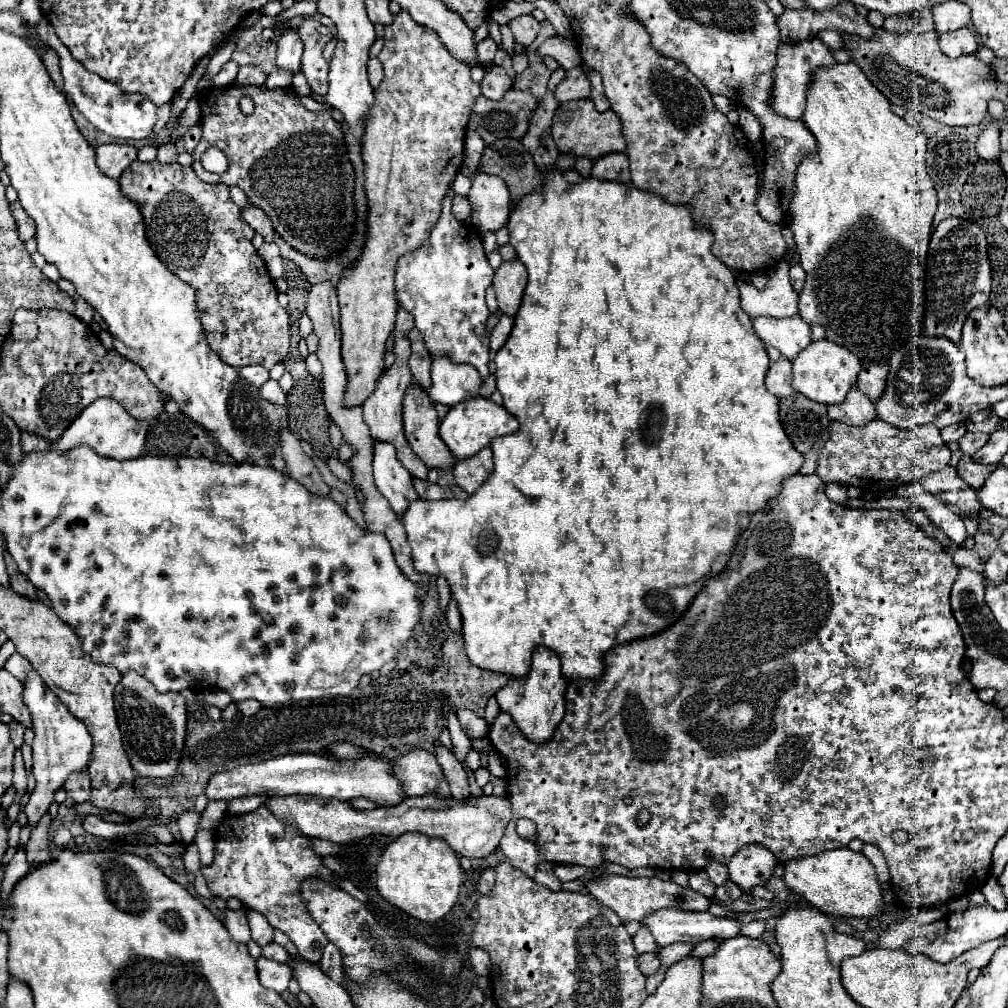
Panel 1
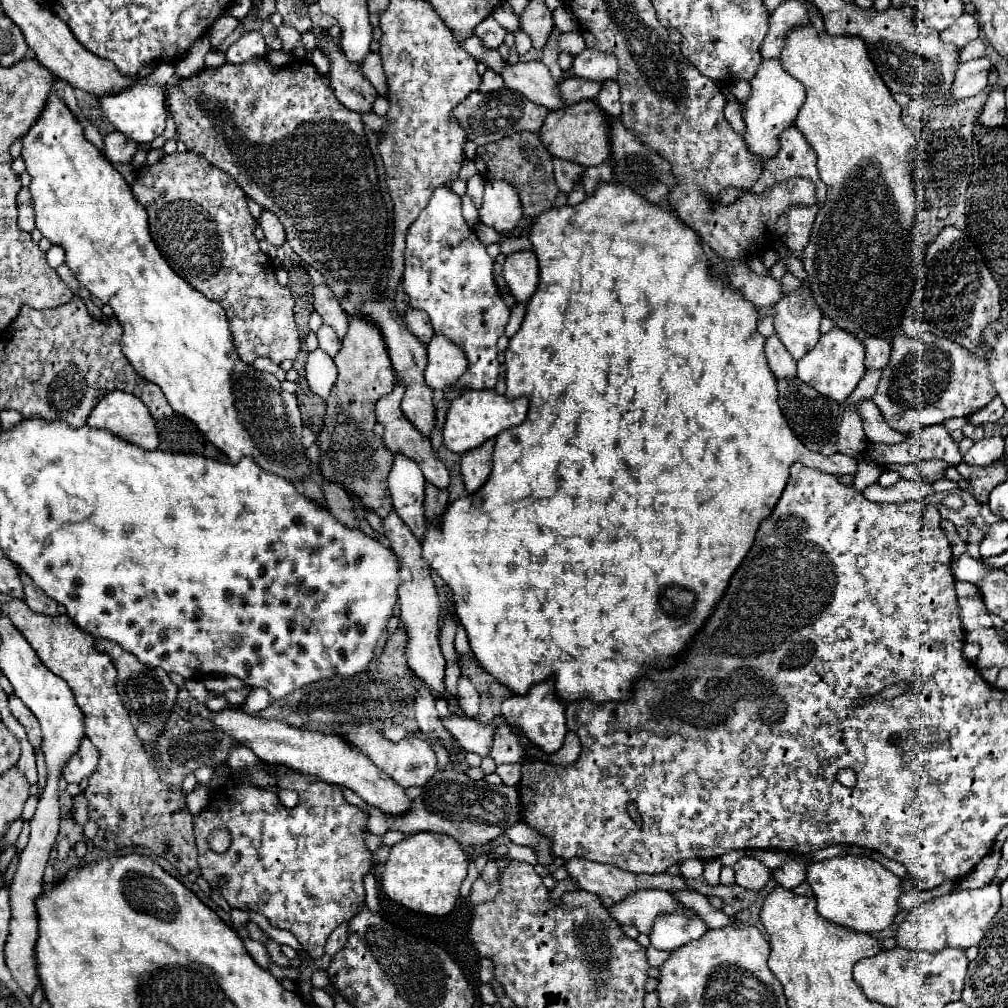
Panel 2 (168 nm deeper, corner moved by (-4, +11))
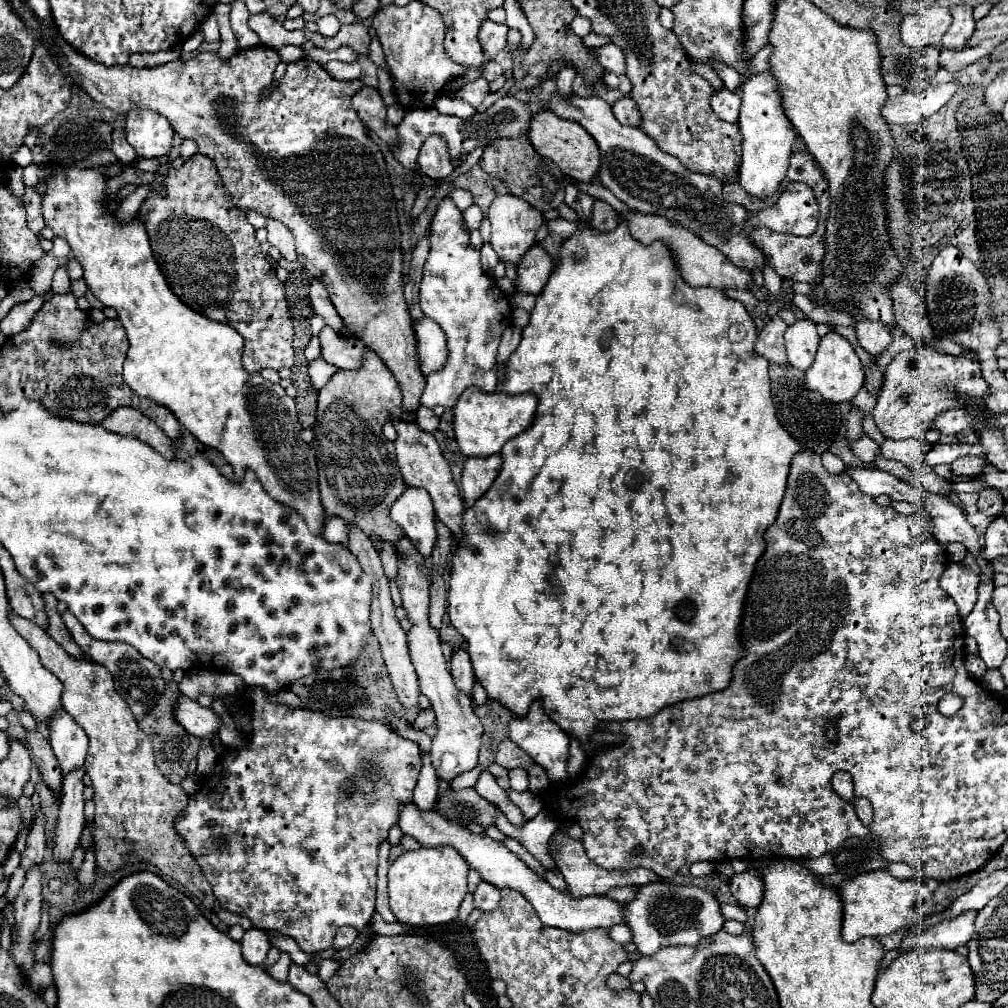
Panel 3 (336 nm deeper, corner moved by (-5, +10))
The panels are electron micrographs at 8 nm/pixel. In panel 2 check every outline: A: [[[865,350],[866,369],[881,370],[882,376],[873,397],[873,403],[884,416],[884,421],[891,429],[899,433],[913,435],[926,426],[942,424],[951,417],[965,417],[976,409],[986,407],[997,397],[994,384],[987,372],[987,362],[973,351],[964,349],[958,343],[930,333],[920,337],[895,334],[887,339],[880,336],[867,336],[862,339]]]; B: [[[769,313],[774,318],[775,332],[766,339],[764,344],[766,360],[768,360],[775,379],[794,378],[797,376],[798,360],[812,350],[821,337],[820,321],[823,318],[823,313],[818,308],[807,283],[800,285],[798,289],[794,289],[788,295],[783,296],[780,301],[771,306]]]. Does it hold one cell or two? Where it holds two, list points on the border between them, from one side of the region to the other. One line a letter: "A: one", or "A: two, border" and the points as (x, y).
A: two, border (890, 339), (891, 351), (889, 359), (882, 370)
B: two, border (775, 331), (783, 346), (797, 361)

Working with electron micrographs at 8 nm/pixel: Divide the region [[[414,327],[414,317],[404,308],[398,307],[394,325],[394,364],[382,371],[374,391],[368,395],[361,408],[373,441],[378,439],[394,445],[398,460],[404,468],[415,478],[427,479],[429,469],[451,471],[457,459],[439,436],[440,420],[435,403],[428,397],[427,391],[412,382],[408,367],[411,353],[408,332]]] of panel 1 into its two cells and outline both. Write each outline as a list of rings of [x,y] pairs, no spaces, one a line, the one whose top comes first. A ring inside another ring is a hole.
[[[398,307],[394,325],[394,364],[382,371],[381,376],[378,377],[374,391],[368,395],[366,401],[362,403],[361,408],[363,409],[364,422],[369,426],[373,441],[378,439],[394,445],[396,447],[398,460],[400,460],[404,468],[406,468],[408,472],[411,472],[415,478],[427,479],[429,468],[427,468],[421,458],[412,451],[410,444],[406,441],[403,426],[404,395],[413,384],[410,368],[408,367],[408,359],[411,353],[408,332],[414,327],[414,317],[411,316],[407,310],[404,310],[404,308]]]
[[[412,384],[403,400],[403,426],[405,438],[412,451],[426,464],[426,467],[440,472],[451,471],[457,459],[452,455],[444,440],[439,436],[439,418],[436,413],[435,403],[428,397],[427,391],[416,384]]]

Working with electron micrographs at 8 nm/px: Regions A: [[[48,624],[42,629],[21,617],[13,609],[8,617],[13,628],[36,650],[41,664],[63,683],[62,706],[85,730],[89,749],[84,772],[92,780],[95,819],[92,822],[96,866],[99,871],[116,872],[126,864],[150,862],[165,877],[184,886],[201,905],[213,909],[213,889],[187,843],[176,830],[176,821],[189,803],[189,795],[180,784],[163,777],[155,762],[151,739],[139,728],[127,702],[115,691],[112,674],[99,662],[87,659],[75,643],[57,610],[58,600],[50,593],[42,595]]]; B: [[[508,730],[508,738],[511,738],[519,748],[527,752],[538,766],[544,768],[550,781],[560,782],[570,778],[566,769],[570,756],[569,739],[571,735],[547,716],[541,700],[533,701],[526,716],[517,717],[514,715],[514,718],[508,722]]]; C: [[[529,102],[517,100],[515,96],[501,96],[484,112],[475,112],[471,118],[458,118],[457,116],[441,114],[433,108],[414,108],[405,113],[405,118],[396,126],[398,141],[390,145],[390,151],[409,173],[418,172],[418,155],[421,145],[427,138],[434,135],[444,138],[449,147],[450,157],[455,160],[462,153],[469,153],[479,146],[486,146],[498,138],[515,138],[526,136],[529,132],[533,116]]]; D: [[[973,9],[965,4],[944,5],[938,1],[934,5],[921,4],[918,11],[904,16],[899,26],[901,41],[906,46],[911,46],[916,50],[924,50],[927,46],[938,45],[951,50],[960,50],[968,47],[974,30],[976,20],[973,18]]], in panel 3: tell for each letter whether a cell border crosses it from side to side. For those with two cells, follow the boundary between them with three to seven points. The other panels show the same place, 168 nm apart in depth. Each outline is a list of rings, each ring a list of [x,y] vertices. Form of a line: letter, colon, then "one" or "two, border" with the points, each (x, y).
A: two, border (46, 629), (68, 653), (85, 658)
B: one
C: one
D: two, border (952, 7), (952, 18), (941, 38), (941, 45)

